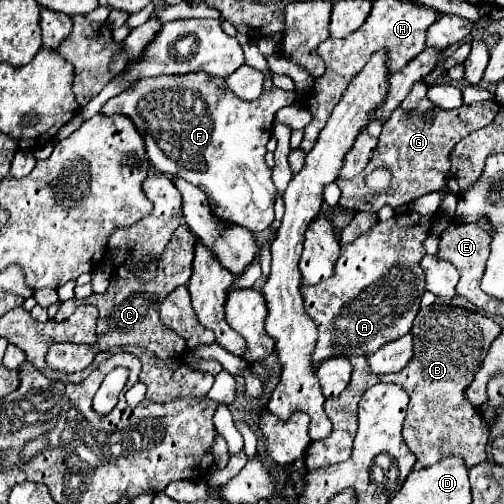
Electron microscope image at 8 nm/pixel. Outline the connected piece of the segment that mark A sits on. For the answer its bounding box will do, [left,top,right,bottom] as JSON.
[302,211,426,367]

